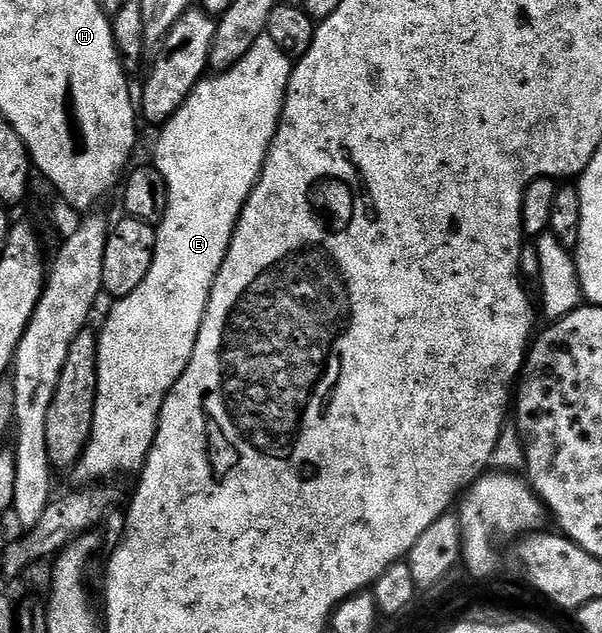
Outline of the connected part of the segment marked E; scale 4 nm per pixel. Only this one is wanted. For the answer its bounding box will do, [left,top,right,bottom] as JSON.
[74,35,293,483]

